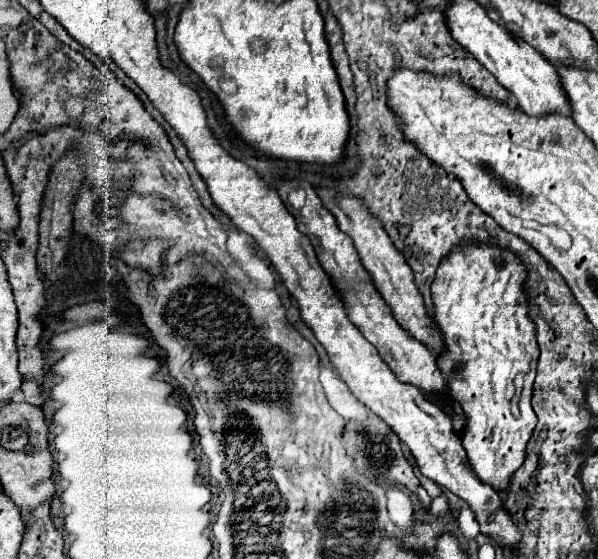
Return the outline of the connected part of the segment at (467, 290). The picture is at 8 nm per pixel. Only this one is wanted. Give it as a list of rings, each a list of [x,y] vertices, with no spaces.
[[[463,245],[449,253],[431,285],[433,319],[441,331],[443,351],[437,357],[437,367],[445,373],[445,393],[429,395],[429,401],[439,405],[449,417],[455,405],[463,409],[467,419],[463,429],[463,447],[477,477],[499,493],[509,493],[511,477],[525,461],[527,441],[537,425],[537,417],[531,409],[531,389],[535,379],[535,367],[539,361],[539,347],[535,339],[535,325],[527,315],[527,299],[523,293],[525,281],[523,263],[509,251],[487,245]]]

